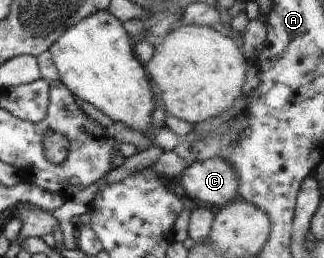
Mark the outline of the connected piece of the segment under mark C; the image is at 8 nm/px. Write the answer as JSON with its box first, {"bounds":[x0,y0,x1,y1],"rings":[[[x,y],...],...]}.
{"bounds":[175,160,238,207],"rings":[[[205,160],[191,162],[175,187],[188,202],[199,199],[205,204],[223,207],[238,198],[237,184],[237,172],[229,162]]]}

